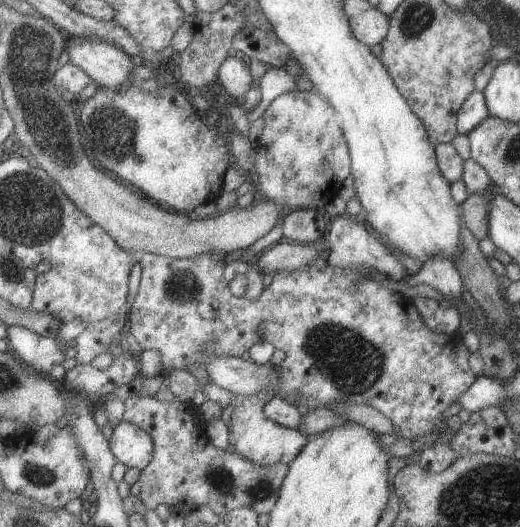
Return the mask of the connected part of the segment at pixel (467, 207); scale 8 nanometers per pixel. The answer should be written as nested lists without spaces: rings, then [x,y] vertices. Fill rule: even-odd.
[[[469,194],[459,205],[459,211],[464,221],[463,225],[479,241],[487,238],[488,229],[486,219],[488,214],[488,194]]]

